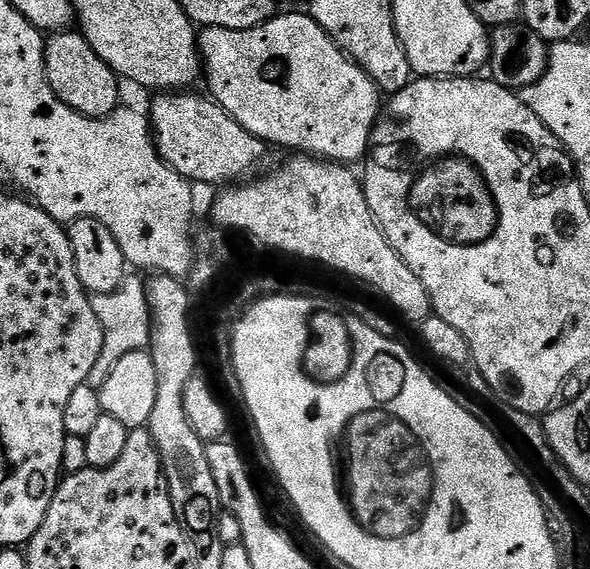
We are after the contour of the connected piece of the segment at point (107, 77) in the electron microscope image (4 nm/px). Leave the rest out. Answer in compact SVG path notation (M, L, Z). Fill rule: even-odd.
M67 29L53 34L44 44L44 72L48 78L50 89L70 109L74 109L87 119L105 119L107 115L116 110L120 99L121 80L90 49L84 36L75 30ZM120 99L120 100L119 100Z

